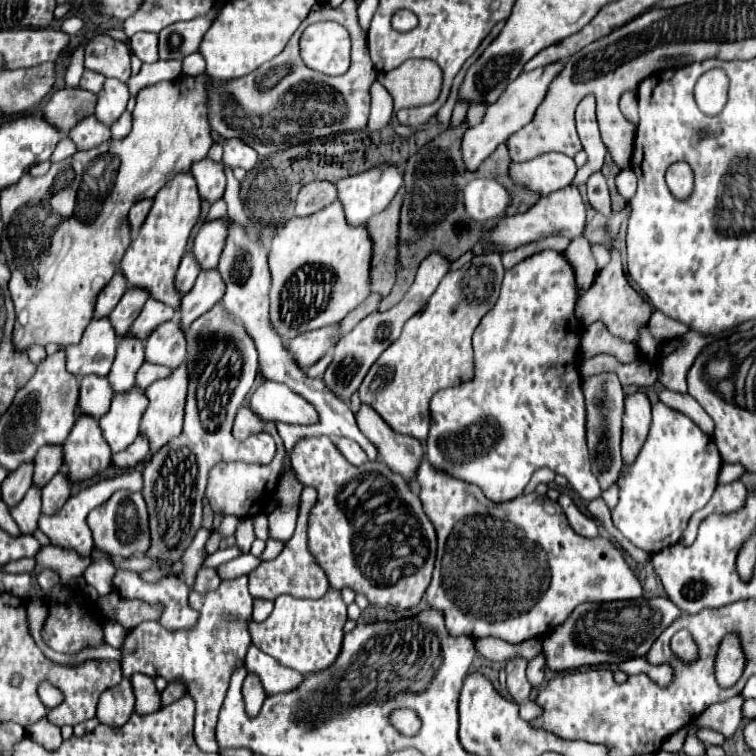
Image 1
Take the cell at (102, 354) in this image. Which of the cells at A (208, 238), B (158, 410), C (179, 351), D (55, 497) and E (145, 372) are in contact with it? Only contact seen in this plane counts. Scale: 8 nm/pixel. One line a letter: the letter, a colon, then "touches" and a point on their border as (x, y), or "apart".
A: apart
B: apart
C: apart
D: apart
E: apart

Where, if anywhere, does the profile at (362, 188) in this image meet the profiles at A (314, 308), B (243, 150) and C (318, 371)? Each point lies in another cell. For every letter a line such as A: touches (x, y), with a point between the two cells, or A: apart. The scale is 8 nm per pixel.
A: touches (345, 215)
B: apart
C: apart

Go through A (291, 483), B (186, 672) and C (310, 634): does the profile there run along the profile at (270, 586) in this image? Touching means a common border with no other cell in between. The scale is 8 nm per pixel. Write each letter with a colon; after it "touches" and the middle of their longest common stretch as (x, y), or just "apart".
A: touches (297, 514)
B: touches (248, 587)
C: touches (301, 598)

